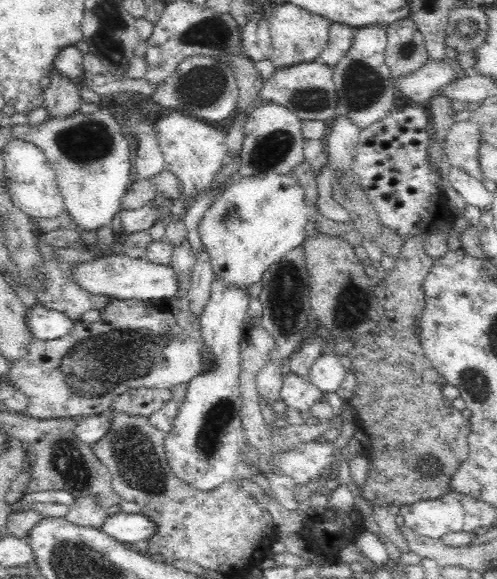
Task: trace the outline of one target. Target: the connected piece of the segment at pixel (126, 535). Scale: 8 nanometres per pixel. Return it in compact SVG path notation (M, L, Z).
M118 513L107 517L101 527L102 532L118 542L134 547L140 540L149 541L156 532L155 524L144 514Z

